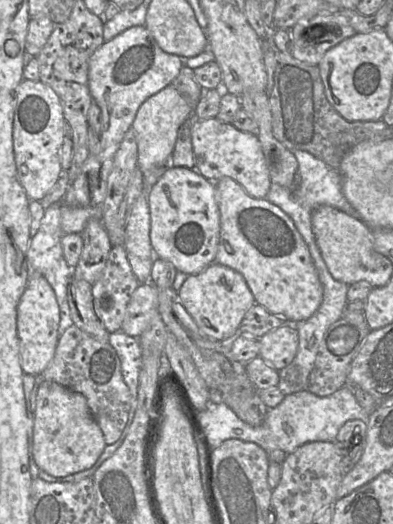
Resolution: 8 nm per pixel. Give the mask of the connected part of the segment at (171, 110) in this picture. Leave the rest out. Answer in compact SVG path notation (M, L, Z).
M172 84L150 96L141 104L131 129L137 143L137 166L143 173L155 167L168 167L178 130L192 115L193 109L194 106Z

